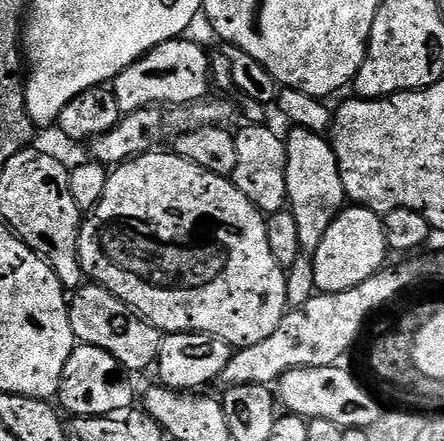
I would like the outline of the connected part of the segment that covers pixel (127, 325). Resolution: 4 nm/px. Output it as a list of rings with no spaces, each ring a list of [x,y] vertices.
[[[88,282],[70,296],[69,325],[80,344],[88,343],[97,349],[105,349],[117,360],[124,372],[147,371],[156,366],[165,335],[147,320],[142,319],[125,301],[97,283]]]

